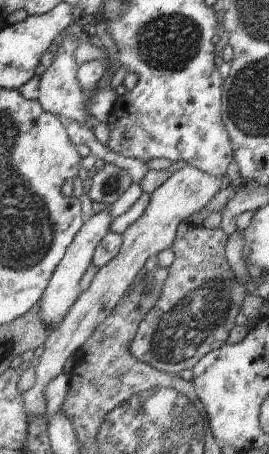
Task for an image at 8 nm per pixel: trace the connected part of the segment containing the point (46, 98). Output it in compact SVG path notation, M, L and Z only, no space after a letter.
M68 35L68 38L58 45L59 49L54 57L54 63L42 75L35 75L17 91L20 91L20 95L28 100L38 101L47 113L63 117L72 123L78 123L82 128L86 128L86 118L89 115L86 104L87 97L80 89L80 85L77 85L76 73L79 65L74 61L74 53L79 47L78 38L79 35Z

